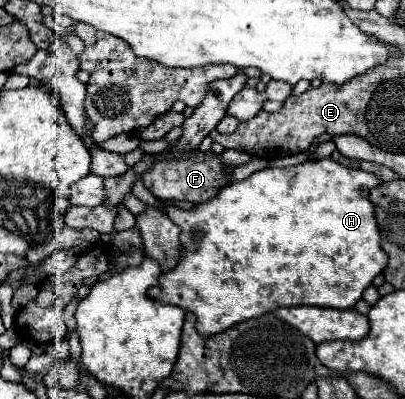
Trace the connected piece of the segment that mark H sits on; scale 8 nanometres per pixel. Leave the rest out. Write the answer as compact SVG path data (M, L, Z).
M318 159L318 161L304 161L300 165L292 165L292 167L284 167L284 169L262 169L252 173L248 179L240 181L240 183L230 183L226 187L222 187L222 191L210 199L208 203L196 205L194 209L178 209L174 205L166 205L164 211L166 215L170 215L170 219L180 227L180 243L184 247L184 255L178 261L178 265L170 271L170 273L162 273L160 281L154 289L148 291L148 295L160 303L170 303L170 305L178 305L186 311L192 311L196 315L196 329L200 335L210 337L214 333L222 333L226 329L230 329L236 323L242 323L246 319L254 319L260 315L266 315L278 307L292 307L292 305L316 305L316 307L330 307L330 309L352 309L360 299L364 289L374 281L376 275L380 275L388 263L388 255L382 251L380 245L380 231L378 231L378 223L376 223L376 207L374 203L362 195L362 189L368 187L378 187L382 183L382 179L374 173L362 171L362 169L348 169L332 159Z

